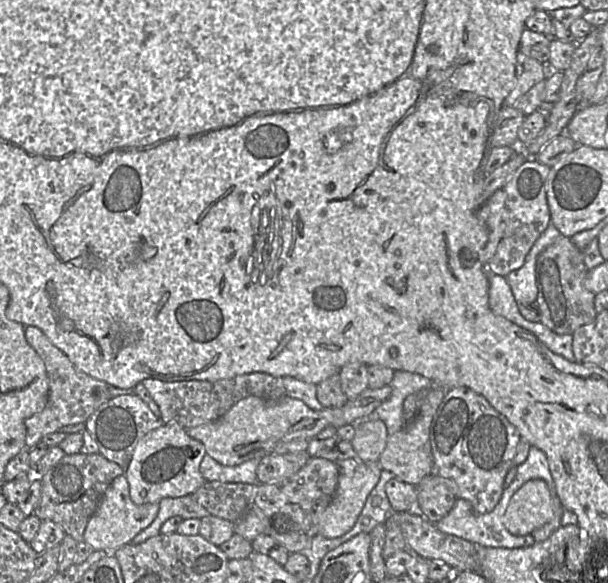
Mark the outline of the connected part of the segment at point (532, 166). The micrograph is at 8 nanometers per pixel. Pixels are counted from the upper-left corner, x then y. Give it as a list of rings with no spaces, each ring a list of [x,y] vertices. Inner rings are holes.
[[[528,158],[502,188],[501,200],[493,207],[489,198],[480,207],[478,218],[485,223],[489,234],[484,249],[477,257],[488,273],[507,276],[522,267],[534,243],[550,225],[551,214],[546,192],[550,169],[535,158]]]

